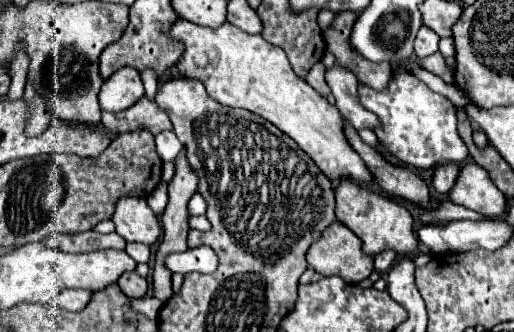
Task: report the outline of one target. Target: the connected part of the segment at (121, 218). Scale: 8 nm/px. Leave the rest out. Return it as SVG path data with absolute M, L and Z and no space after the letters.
M122 197L116 203L112 221L116 223L116 233L126 241L138 241L152 245L160 235L158 217L148 207L146 199Z

